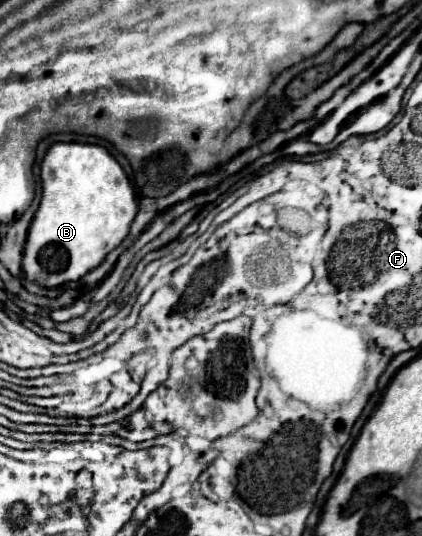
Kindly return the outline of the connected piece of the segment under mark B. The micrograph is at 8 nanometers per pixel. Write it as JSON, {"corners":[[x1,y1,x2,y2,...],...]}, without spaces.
{"corners":[[55,143,41,163,41,185,41,205,23,251,23,273,51,289,81,279,127,237,137,201,123,167,101,145]]}

